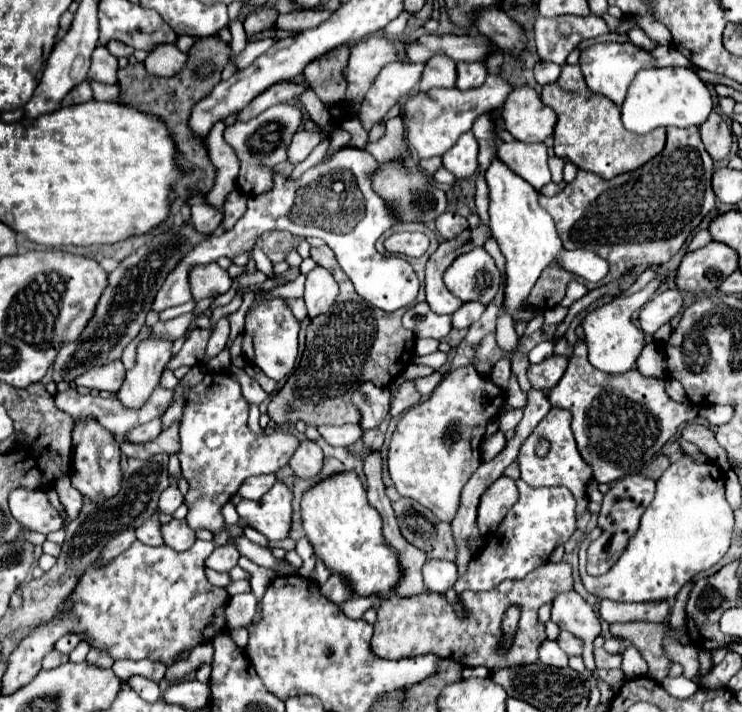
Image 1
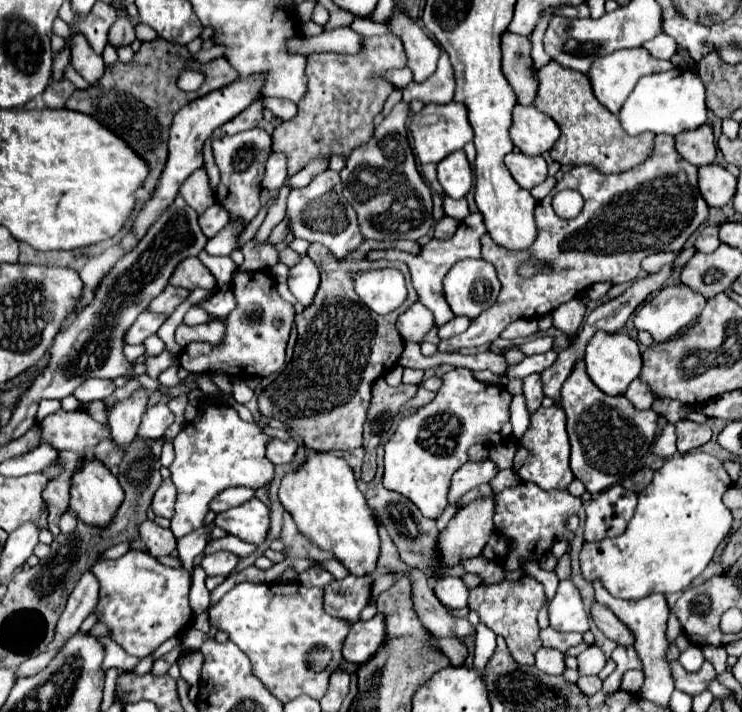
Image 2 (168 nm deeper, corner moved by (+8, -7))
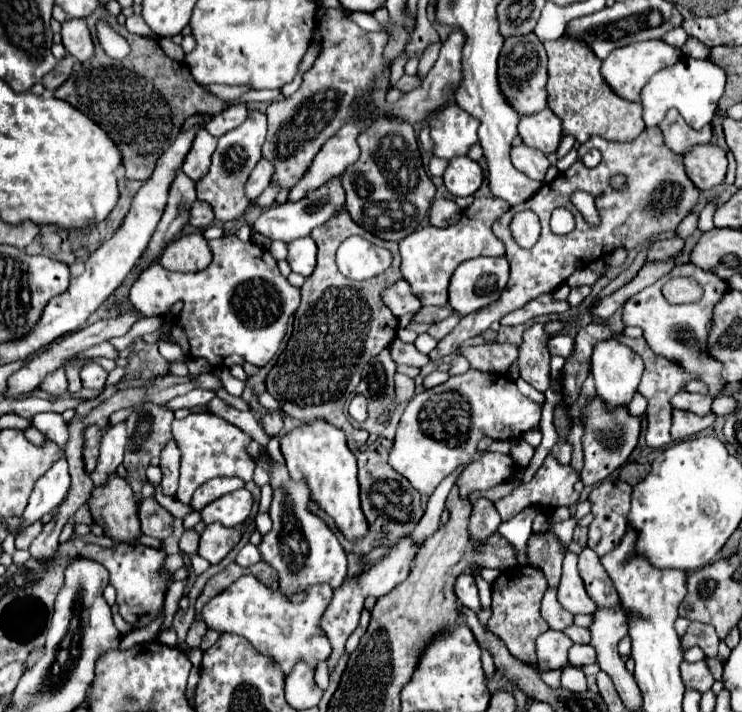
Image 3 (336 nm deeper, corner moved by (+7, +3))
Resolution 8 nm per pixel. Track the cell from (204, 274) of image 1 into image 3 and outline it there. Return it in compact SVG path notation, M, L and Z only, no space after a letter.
M188 234L174 240L160 258L170 272L200 272L212 262L212 250L202 234Z

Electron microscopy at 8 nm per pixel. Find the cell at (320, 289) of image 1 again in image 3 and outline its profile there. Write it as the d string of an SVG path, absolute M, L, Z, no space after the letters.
M306 236L306 238L298 238L298 240L290 242L286 260L288 260L292 272L308 278L316 266L316 244L314 244L314 240L310 236Z

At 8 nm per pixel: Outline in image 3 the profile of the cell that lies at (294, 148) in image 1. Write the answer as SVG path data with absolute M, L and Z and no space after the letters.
M262 158L246 182L246 196L250 200L256 200L268 188L272 176L274 176L274 164L270 164Z

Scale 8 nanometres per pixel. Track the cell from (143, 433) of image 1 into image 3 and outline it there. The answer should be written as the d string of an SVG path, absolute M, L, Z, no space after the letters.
M194 388L190 394L184 394L184 396L178 396L178 398L172 398L166 408L176 412L178 408L192 408L192 406L206 406L210 400L214 398L214 392L210 390L202 390L202 388Z

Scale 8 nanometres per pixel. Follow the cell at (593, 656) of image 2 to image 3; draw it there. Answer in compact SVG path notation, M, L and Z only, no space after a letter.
M568 666L562 672L562 688L574 690L574 692L584 692L586 690L586 676L582 668L578 666Z

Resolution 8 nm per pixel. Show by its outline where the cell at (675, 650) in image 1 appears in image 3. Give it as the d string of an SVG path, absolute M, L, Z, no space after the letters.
M684 660L682 666L680 666L680 674L682 674L686 688L694 688L698 692L706 692L714 684L714 678L712 678L712 672L710 672L706 660L700 660L700 662L694 662L694 664Z

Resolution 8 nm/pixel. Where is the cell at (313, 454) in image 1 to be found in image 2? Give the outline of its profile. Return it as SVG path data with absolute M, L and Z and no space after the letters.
M271 438L269 444L267 444L267 458L273 464L291 464L295 450L297 450L297 442L295 440Z

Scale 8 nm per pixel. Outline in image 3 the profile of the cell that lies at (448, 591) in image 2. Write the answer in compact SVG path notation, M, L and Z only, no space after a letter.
M460 574L454 582L454 594L458 598L458 602L474 612L480 610L480 600L478 600L478 588L474 584L474 576L472 574Z

